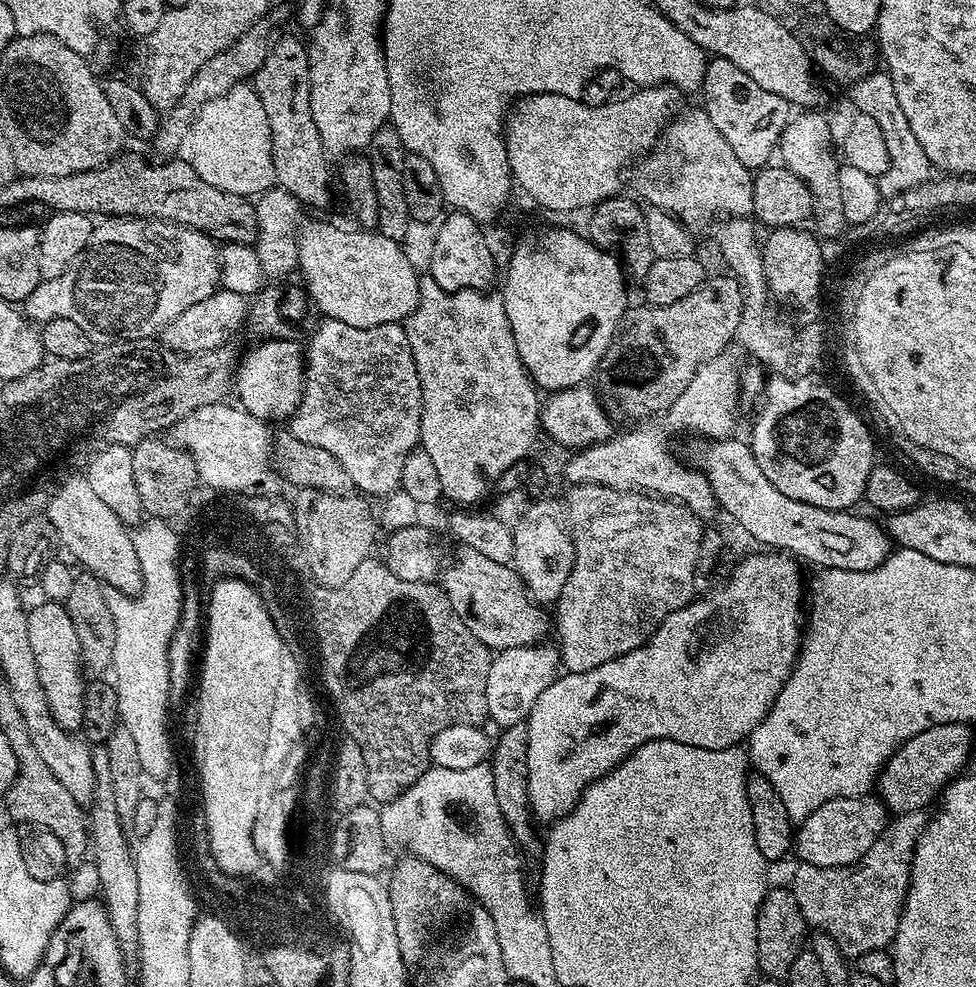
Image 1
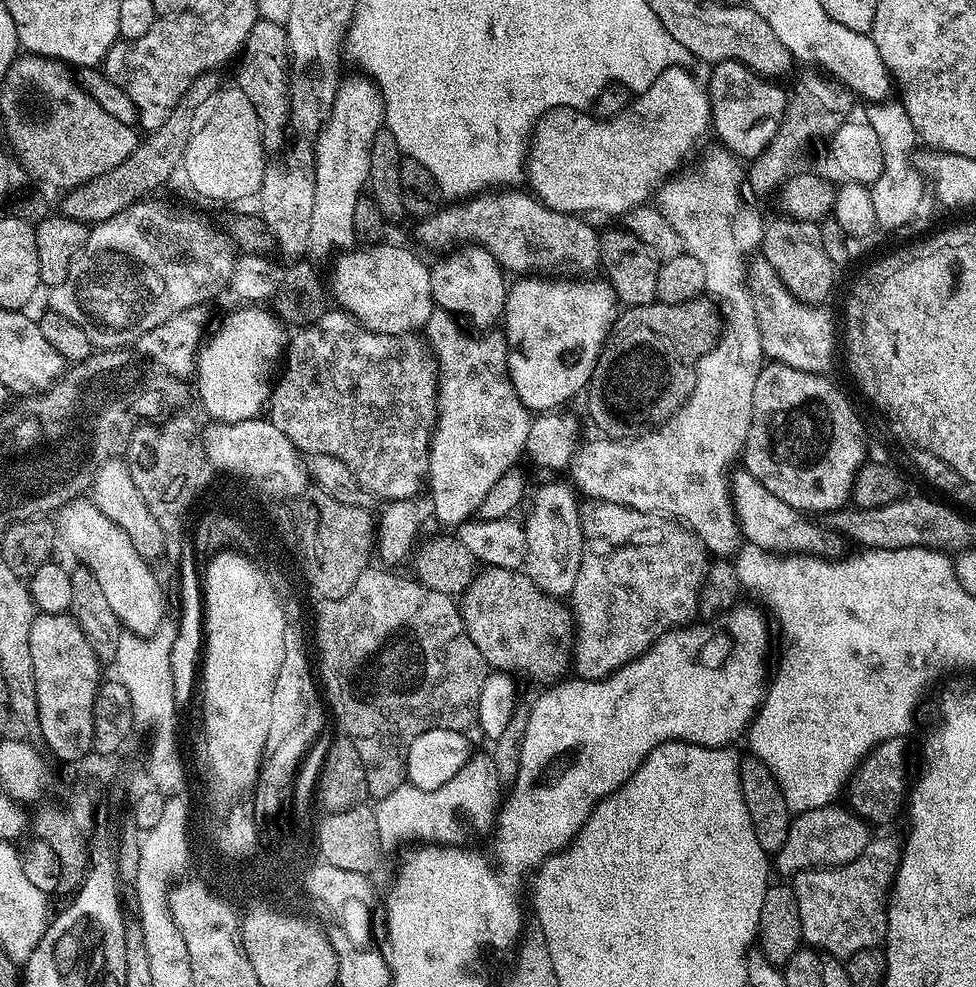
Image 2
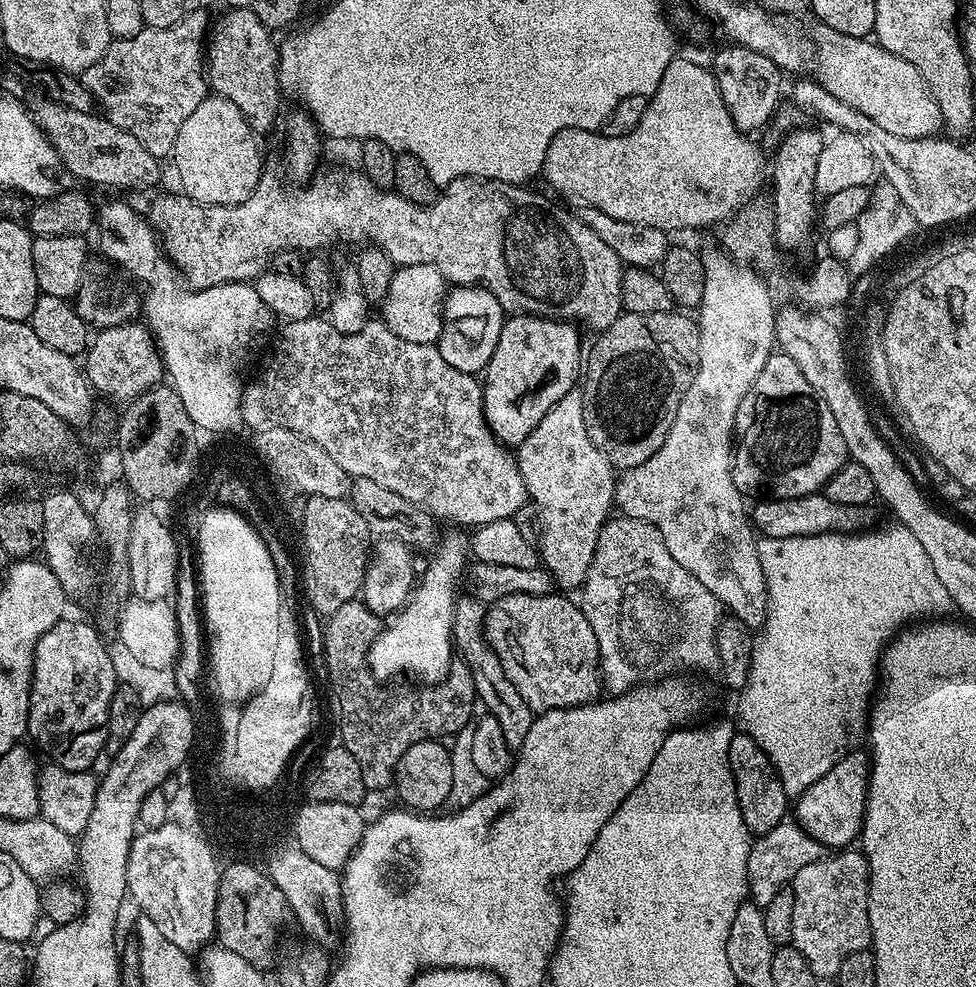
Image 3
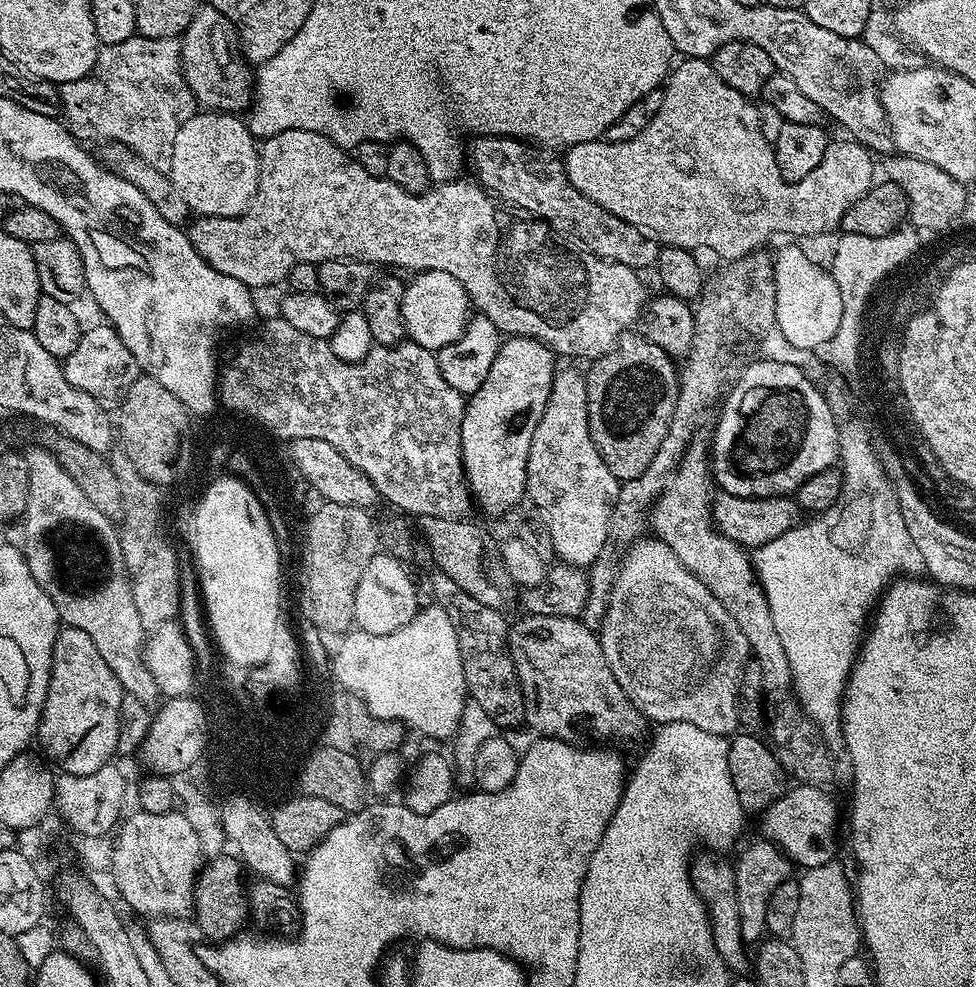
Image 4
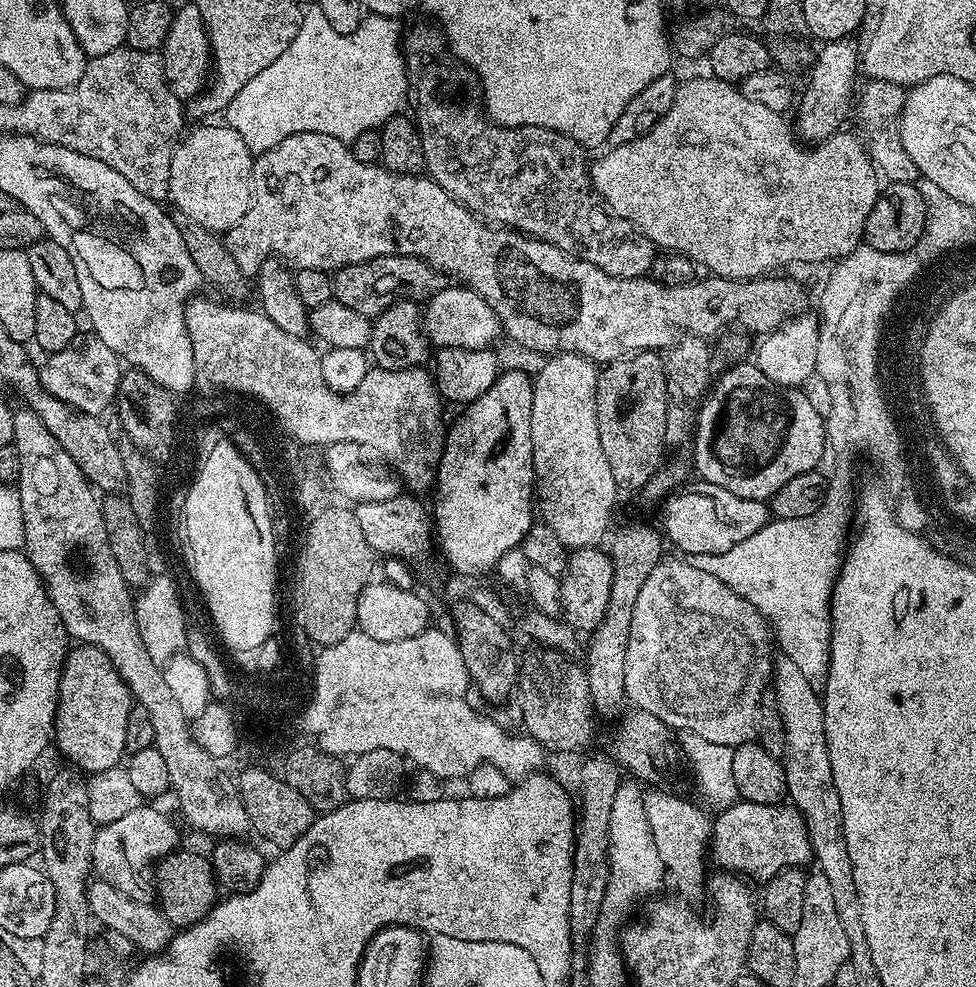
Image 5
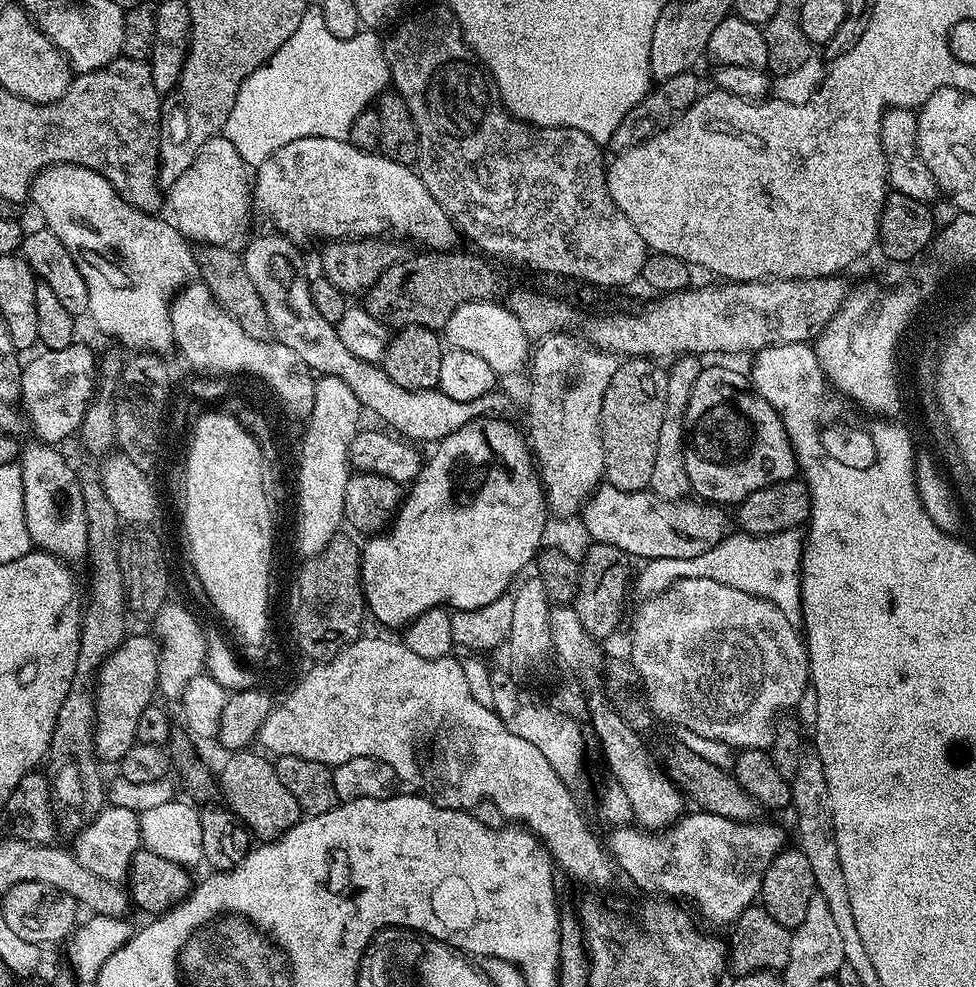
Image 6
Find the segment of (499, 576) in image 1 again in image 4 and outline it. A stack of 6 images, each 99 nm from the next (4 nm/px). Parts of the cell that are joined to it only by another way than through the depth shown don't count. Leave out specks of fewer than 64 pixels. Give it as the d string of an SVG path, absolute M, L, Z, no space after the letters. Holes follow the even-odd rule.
M524 614L521 620L512 620L508 630L508 649L512 655L512 661L516 667L516 673L520 679L520 689L524 695L524 719L527 727L532 727L536 734L544 738L555 738L558 740L568 740L576 732L575 724L585 724L586 727L592 728L592 732L596 736L609 736L612 740L636 740L644 732L644 724L646 718L638 710L638 706L634 706L634 702L630 702L630 698L626 694L626 690L622 690L622 686L618 686L618 682L614 678L614 674L610 670L610 662L606 662L606 654L602 654L602 646L600 645L599 635L592 631L583 623L580 618L574 616L551 616L550 614Z

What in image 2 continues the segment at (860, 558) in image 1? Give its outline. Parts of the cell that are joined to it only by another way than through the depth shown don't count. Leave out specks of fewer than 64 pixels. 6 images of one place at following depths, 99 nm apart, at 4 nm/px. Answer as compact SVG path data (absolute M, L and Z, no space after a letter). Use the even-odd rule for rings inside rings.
M746 470L737 471L732 481L732 498L736 507L736 519L740 522L743 539L754 546L762 546L768 552L786 554L789 552L807 552L816 554L820 549L819 525L812 526L796 509L786 506L782 498L774 498L770 490L766 490ZM737 475L737 476L736 476Z

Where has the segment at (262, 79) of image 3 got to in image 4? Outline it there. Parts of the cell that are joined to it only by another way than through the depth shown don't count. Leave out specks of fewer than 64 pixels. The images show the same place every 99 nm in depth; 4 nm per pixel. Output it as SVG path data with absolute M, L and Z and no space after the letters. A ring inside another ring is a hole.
M202 6L194 14L190 26L186 26L184 35L179 37L180 69L186 86L194 94L197 105L204 110L215 110L229 114L240 114L251 105L254 95L254 72L246 63L239 47L236 29L217 8Z

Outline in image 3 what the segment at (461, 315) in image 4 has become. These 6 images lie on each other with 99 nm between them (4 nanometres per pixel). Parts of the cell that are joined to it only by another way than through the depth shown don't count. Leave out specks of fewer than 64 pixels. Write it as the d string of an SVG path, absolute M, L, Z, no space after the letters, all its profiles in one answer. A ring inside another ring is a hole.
M400 266L392 273L392 285L382 302L383 323L406 342L436 344L444 329L446 281L434 266Z

